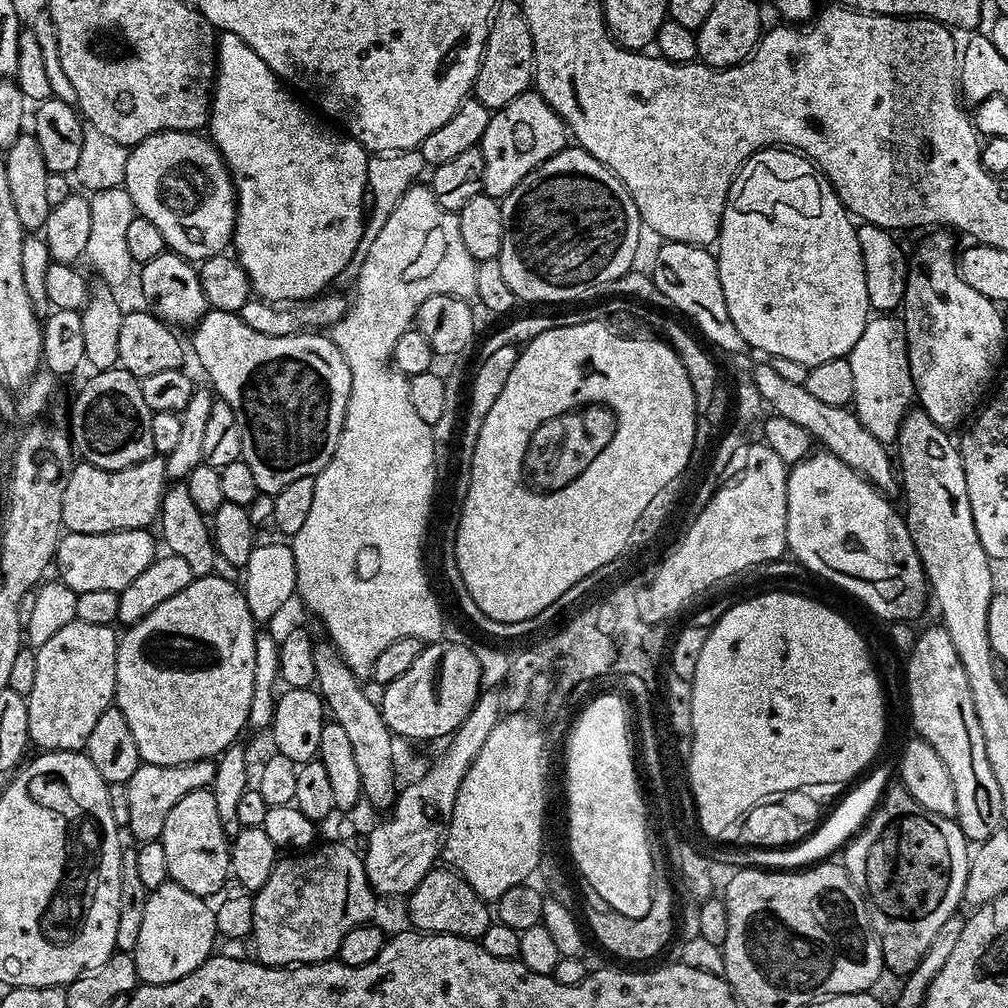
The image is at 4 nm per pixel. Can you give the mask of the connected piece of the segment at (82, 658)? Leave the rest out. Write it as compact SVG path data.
M74 619L68 625L62 626L45 645L36 648L38 663L34 666L34 687L30 689L30 694L26 699L28 702L28 738L35 747L37 744L37 749L53 752L74 752L83 749L90 738L90 730L94 730L98 718L102 718L106 709L113 707L116 695L116 646L118 643L118 632L115 632L116 630L112 626L93 626L90 622Z

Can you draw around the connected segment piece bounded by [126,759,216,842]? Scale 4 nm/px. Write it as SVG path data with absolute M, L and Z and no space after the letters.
M199 760L178 766L158 766L141 763L138 770L128 779L126 802L130 802L130 822L127 831L132 832L136 842L159 840L162 826L166 822L166 814L186 798L186 794L197 792L200 788L208 788L214 782L216 760Z

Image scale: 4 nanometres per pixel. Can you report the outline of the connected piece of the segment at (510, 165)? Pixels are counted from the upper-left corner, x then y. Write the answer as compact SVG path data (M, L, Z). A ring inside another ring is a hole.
M535 90L523 92L514 102L495 109L490 118L490 126L486 126L486 134L482 134L479 142L479 150L482 154L482 192L485 196L503 198L530 174L542 162L546 162L554 154L558 154L563 148L569 147L570 133L564 119L551 108L540 93Z

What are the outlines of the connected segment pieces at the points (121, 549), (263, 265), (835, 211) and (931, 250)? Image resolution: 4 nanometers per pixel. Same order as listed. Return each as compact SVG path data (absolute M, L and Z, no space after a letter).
M131 528L102 534L82 534L65 531L59 540L54 559L58 580L72 592L114 590L121 592L154 562L158 555L158 540L146 528Z
M219 33L216 42L216 82L212 94L212 115L208 118L207 131L210 133L212 143L220 151L220 157L232 175L232 187L236 189L236 225L232 231L231 242L236 261L240 263L242 270L246 270L248 280L252 283L253 293L259 299L271 301L274 305L310 300L313 296L319 296L331 285L328 283L339 272L349 271L350 254L354 254L354 249L358 247L366 219L369 153L365 152L364 147L351 136L341 134L339 131L331 132L323 124L325 123L323 119L315 120L295 98L297 99L285 87L280 77L272 73L270 66L266 66L266 62L262 62L262 58L258 58L258 54L254 54L254 50L250 50L250 46L246 46L246 42L238 38L238 34Z
M769 146L761 148L759 152L755 152L740 168L736 181L732 183L732 189L728 192L728 201L724 203L724 217L720 223L720 235L718 237L718 249L715 253L716 265L718 266L718 274L722 282L722 294L726 294L726 310L730 310L730 318L734 318L734 326L738 326L738 334L742 334L745 345L749 349L757 348L760 352L768 352L769 357L777 356L778 358L790 358L794 362L802 362L809 366L818 362L830 362L830 358L838 358L839 356L847 356L852 351L854 342L858 342L858 338L862 338L862 330L866 326L866 322L870 319L870 309L868 306L868 295L866 294L866 274L862 266L862 250L858 250L858 238L856 237L857 225L854 223L853 217L850 215L844 203L838 198L838 194L832 188L832 183L828 181L822 174L818 175L818 169L807 156L795 151L789 150L784 146Z
M932 230L925 236L928 237L910 252L902 319L906 326L910 374L916 388L915 399L922 411L939 428L952 430L972 407L975 409L981 403L997 375L996 367L1004 356L1004 320L996 309L999 308L997 301L978 294L978 290L973 290L971 286L966 286L958 267L958 252L955 242L952 241L953 233L948 230Z

